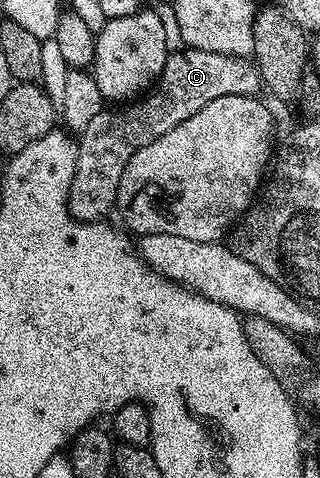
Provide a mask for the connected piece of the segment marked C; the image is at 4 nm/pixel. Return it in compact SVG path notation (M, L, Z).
M186 47L181 50L175 55L174 52L167 54L162 75L149 94L121 109L103 109L100 113L96 113L96 117L92 117L88 129L81 131L79 139L82 140L77 140L76 143L78 160L73 170L74 184L70 187L70 213L75 219L98 221L106 217L109 211L113 212L118 202L120 177L131 157L144 145L156 141L156 137L164 137L164 133L168 133L168 129L176 129L176 125L180 125L180 121L188 121L188 117L192 117L192 113L196 113L200 109L204 109L204 105L208 105L208 101L216 101L216 97L228 97L229 95L257 96L259 94L260 76L257 66L249 58L221 55L195 47Z

